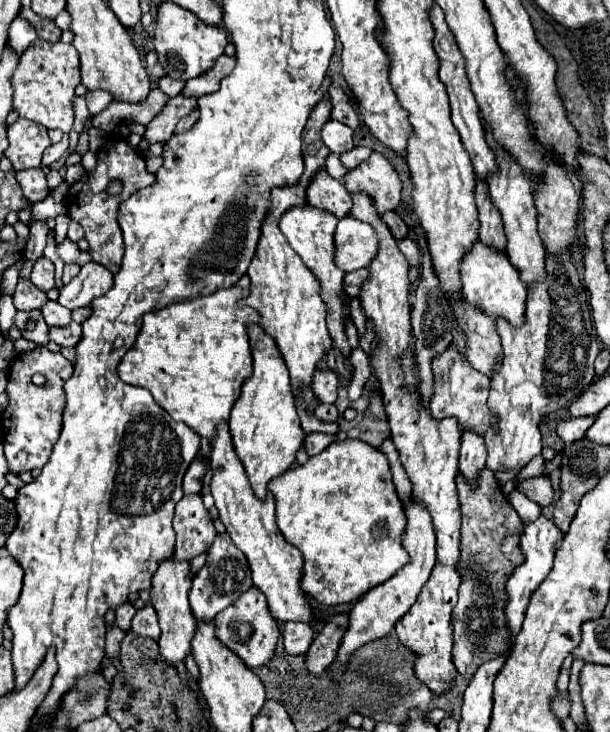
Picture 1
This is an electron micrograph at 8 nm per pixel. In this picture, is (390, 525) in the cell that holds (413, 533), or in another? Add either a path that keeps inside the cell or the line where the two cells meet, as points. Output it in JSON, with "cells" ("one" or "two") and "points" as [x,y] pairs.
{"cells":"two","points":[[386,582],[402,566],[409,562],[409,554],[402,546],[402,534],[407,522],[403,505]]}

